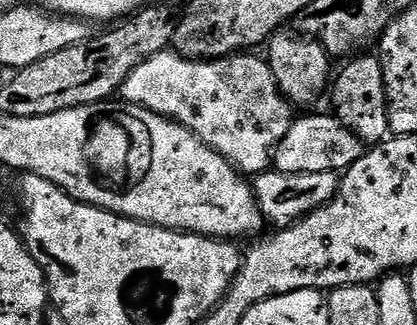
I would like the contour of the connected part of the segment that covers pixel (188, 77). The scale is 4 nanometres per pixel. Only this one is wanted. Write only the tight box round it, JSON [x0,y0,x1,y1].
[119,48,294,174]

